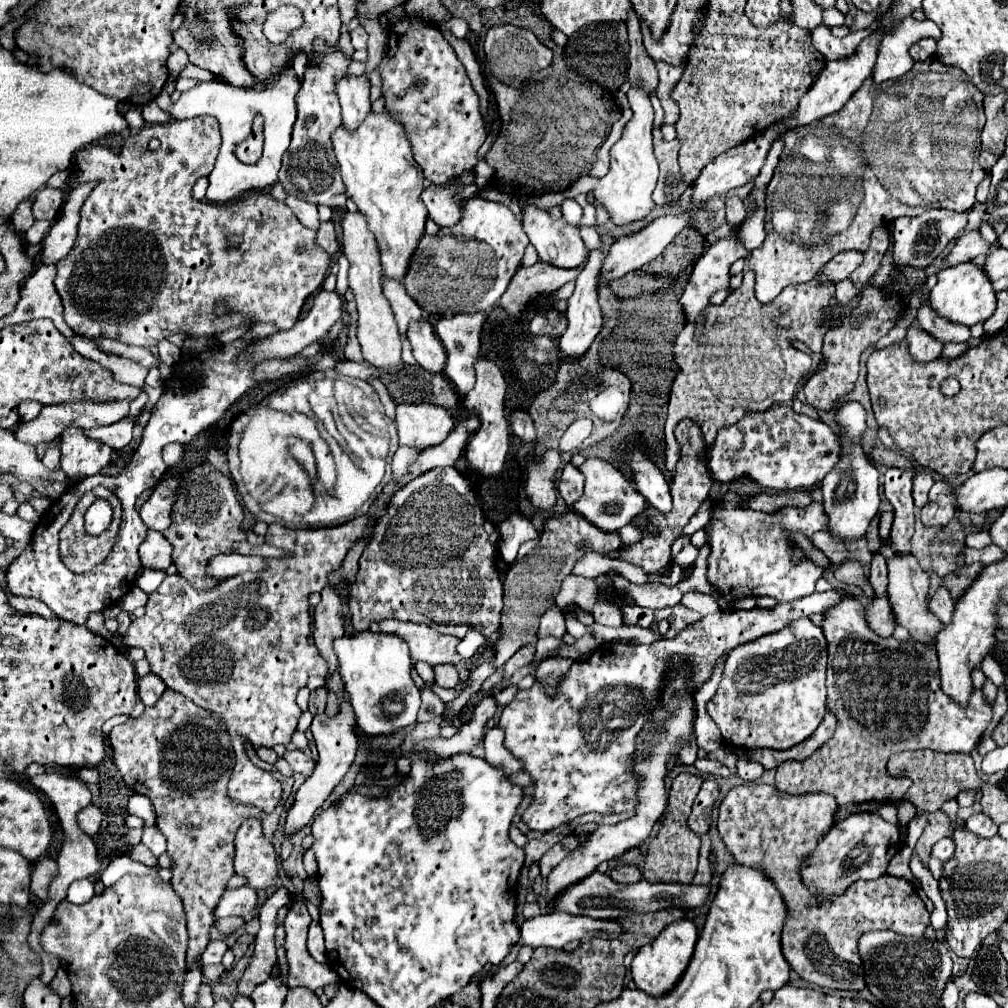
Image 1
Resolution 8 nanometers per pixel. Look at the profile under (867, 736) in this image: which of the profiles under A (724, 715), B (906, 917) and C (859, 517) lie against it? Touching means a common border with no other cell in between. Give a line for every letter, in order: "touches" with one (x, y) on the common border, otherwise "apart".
A: touches (826, 665)
B: touches (808, 794)
C: apart

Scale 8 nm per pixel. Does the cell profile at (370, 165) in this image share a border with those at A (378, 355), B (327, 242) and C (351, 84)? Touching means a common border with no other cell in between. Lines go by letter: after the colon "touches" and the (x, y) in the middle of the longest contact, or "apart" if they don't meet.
A: touches (375, 240)
B: apart
C: touches (357, 127)

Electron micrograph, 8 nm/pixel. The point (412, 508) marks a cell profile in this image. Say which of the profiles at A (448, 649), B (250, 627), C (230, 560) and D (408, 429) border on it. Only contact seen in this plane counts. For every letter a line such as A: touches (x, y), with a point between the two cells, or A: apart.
A: touches (421, 623)
B: touches (373, 529)
C: apart
D: apart

